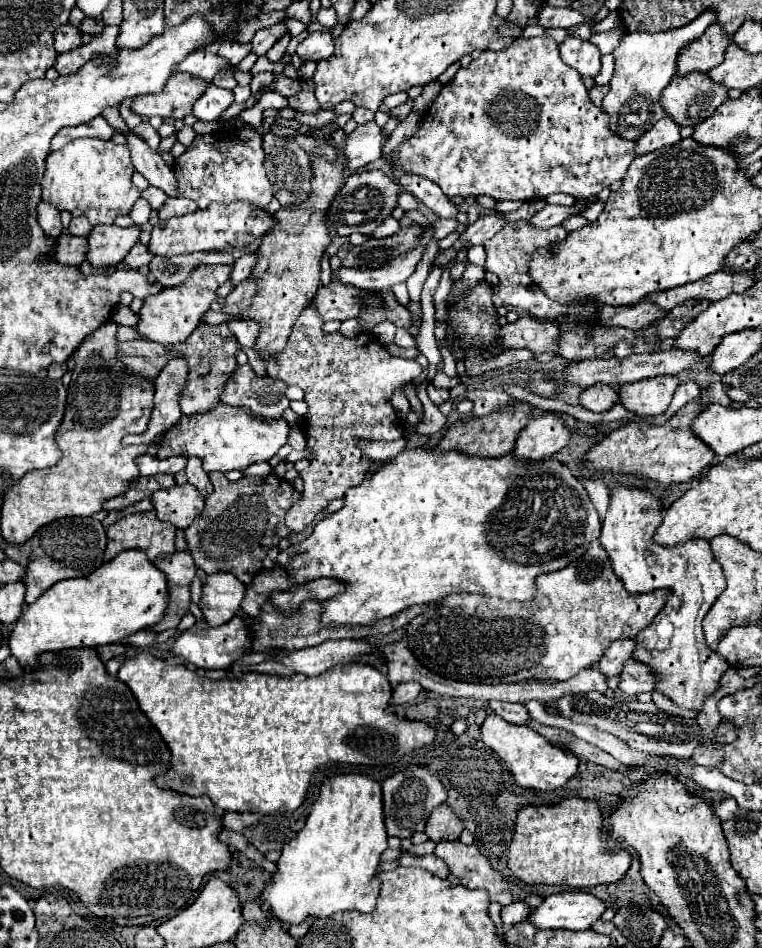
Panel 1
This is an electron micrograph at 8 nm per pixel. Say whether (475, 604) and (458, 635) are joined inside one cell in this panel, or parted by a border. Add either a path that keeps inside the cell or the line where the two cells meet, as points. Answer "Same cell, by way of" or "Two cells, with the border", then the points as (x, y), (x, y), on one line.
Same cell, by way of (462, 618)

